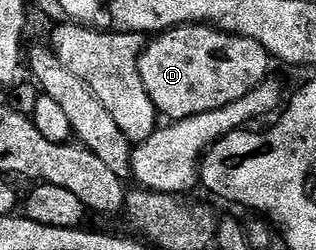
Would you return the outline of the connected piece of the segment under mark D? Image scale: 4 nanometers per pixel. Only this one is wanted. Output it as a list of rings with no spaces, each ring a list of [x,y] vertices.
[[[178,26],[174,30],[165,30],[163,34],[151,37],[138,57],[140,80],[154,109],[166,120],[200,116],[200,112],[212,112],[240,100],[242,96],[248,96],[252,88],[266,81],[271,73],[270,65],[270,53],[260,48],[256,40],[248,40],[239,34],[226,34],[213,26]]]

